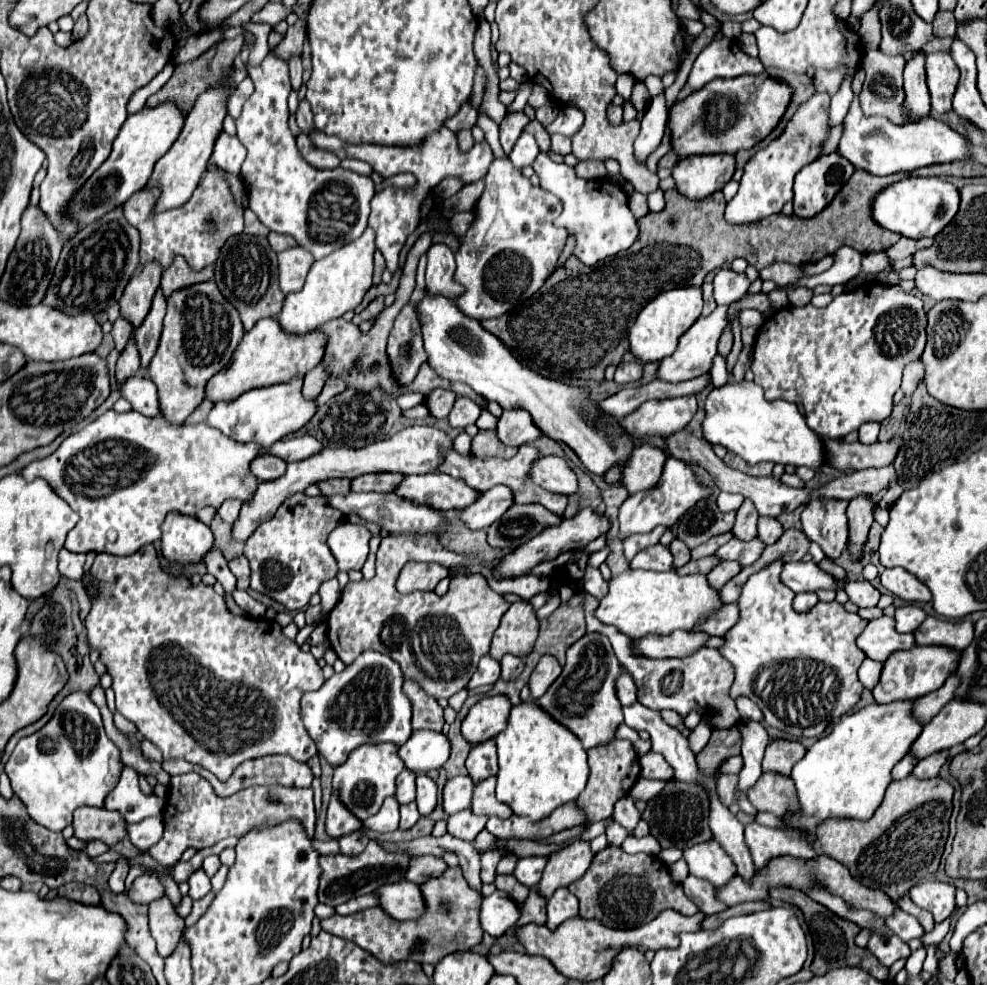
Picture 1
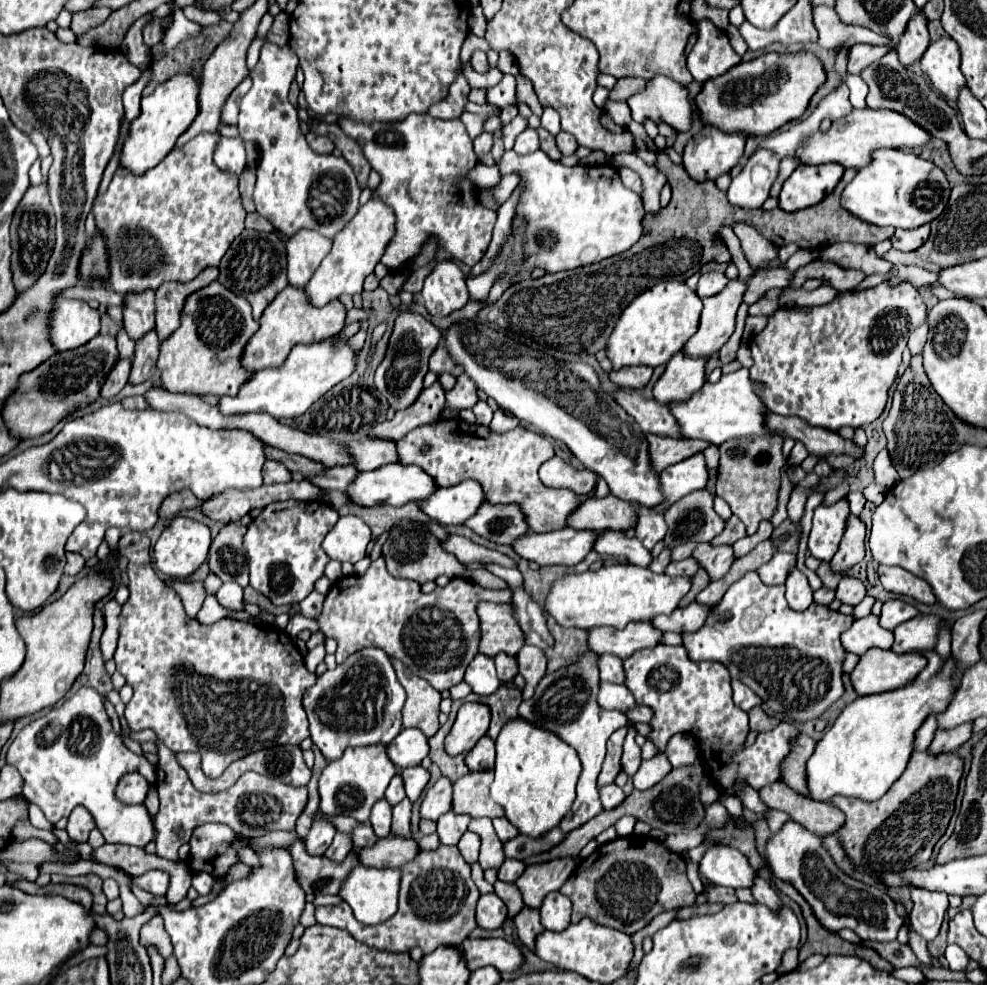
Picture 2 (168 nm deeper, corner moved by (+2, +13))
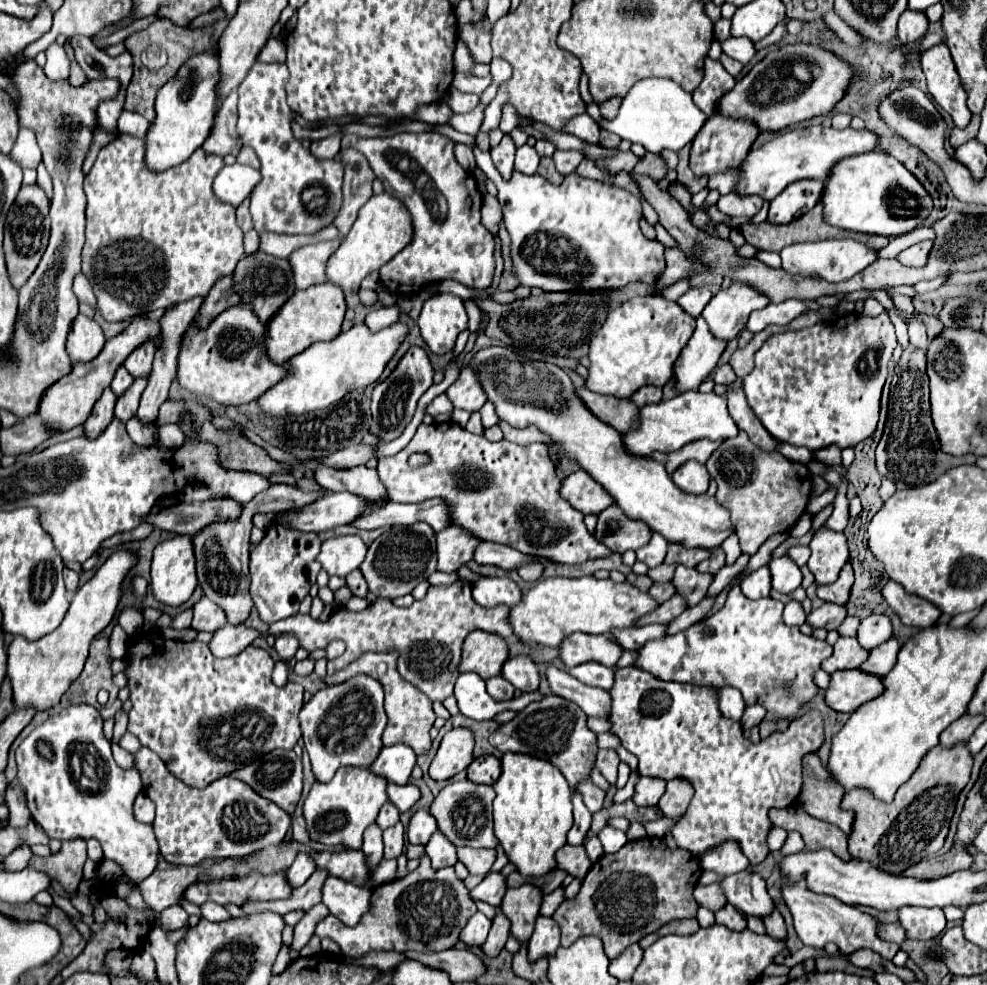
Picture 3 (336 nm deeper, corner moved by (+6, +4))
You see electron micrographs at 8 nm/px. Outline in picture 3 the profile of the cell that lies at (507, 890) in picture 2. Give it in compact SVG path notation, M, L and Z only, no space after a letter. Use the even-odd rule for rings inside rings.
M498 909L498 913L496 913L496 919L492 921L492 929L490 929L490 935L488 935L488 939L484 941L484 945L480 947L482 949L482 953L486 955L486 957L496 957L502 949L504 949L504 943L506 943L506 939L508 939L508 927L510 927L510 923L508 923L508 919L500 913L500 909Z

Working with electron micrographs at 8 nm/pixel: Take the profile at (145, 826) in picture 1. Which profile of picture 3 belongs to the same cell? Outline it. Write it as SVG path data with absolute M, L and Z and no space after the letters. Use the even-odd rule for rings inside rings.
M72 705L44 721L20 743L16 763L32 819L50 839L98 839L104 859L120 865L132 883L140 883L156 871L160 847L152 825L136 821L132 813L142 779L136 771L124 771L116 765L110 741L102 733L102 717L94 707Z

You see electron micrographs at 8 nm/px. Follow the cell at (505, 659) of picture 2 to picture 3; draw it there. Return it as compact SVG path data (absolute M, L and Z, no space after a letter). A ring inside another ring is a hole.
M500 675L486 681L486 691L496 701L506 701L506 699L514 697L514 687L504 677L500 677Z

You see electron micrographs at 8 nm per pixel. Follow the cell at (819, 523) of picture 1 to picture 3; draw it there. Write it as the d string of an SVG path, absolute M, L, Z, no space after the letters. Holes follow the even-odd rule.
M820 527L810 541L812 555L808 559L808 569L814 575L816 585L834 583L840 575L840 569L848 561L848 545L844 533L828 531Z

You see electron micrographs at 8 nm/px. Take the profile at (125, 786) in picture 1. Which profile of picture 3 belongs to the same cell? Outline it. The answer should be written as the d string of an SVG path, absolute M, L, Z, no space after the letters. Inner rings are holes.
M140 793L136 797L136 803L134 803L134 815L140 823L152 823L154 819L154 803L144 795Z

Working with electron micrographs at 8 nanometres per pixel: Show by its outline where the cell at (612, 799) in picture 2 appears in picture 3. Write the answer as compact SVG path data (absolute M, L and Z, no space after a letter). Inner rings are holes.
M586 779L584 783L580 783L580 787L576 787L580 791L580 795L584 797L586 807L590 809L590 813L596 813L602 809L602 801L604 801L604 791L600 787L596 787L590 779Z

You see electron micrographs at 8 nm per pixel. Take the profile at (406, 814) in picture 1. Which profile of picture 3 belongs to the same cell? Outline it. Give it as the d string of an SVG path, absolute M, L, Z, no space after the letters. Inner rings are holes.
M402 823L384 831L384 859L396 859L404 849L404 829Z

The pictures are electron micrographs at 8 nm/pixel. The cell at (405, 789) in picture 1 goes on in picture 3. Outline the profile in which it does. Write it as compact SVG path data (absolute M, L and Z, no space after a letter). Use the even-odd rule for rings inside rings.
M384 803L384 807L380 809L380 815L378 815L376 823L378 823L380 829L388 829L388 827L392 827L392 825L398 823L398 817L400 817L400 813L396 811L396 807L392 803Z

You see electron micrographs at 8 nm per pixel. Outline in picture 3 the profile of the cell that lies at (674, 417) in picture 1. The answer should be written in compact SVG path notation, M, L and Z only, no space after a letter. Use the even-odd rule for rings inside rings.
M702 315L696 319L696 323L698 325L692 339L688 341L674 365L676 389L682 393L698 389L698 385L714 371L720 355L726 349L726 343L722 339L716 339L708 331L708 325L704 323Z

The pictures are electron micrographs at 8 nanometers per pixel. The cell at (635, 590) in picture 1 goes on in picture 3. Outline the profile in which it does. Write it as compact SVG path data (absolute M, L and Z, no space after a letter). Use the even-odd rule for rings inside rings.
M552 577L542 579L526 593L522 593L520 603L510 607L508 623L512 625L514 635L524 645L546 645L558 647L566 635L576 631L600 635L618 627L632 627L632 623L656 609L658 603L648 595L632 587L630 583L614 583L612 579L596 579L596 577L580 577L580 579L564 579Z

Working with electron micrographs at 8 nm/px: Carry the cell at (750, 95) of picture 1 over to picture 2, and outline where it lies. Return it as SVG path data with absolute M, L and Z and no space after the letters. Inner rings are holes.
M812 52L764 54L752 62L740 62L722 76L706 80L696 96L696 106L700 120L722 132L768 136L806 112L812 94L824 78L824 68Z

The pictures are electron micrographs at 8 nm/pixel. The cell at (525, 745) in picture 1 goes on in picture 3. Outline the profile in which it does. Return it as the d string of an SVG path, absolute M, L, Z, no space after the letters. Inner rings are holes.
M504 753L502 757L502 775L494 783L496 799L494 799L494 835L500 841L502 849L508 855L508 861L516 867L516 871L524 877L542 877L558 867L556 851L566 845L566 833L572 827L572 791L564 775L544 759L536 759L530 755Z

